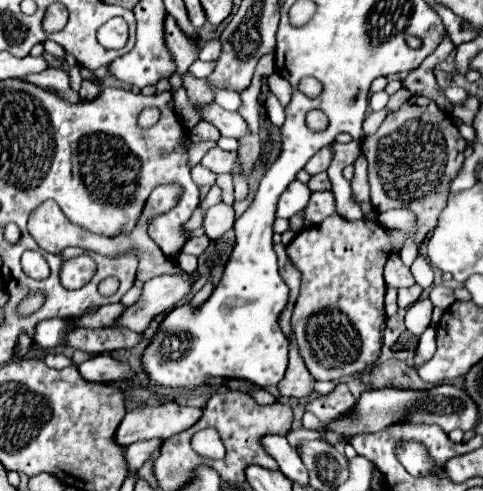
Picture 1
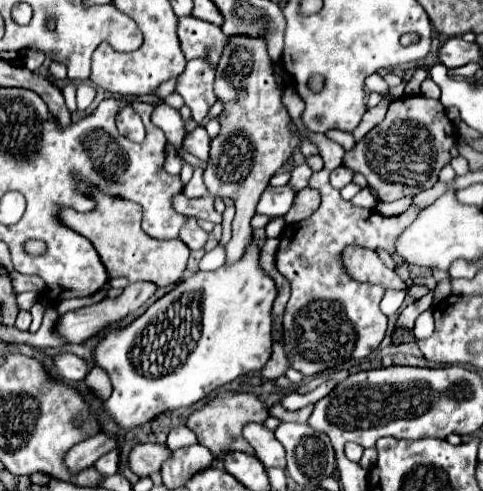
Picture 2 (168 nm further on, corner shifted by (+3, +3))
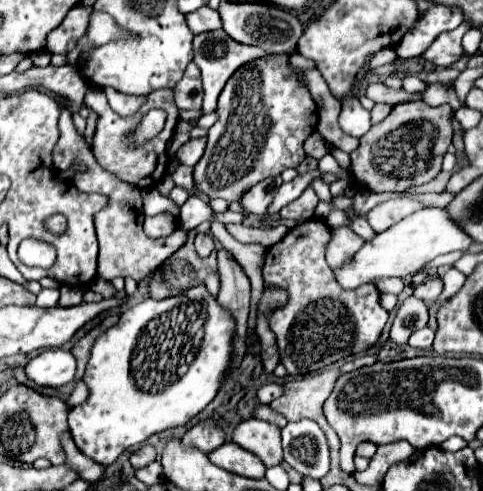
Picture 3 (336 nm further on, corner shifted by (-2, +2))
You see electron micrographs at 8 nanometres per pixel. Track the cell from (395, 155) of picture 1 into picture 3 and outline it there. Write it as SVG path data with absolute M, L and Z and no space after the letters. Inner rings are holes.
M424 102L396 104L392 112L374 124L362 138L360 146L350 154L356 188L370 192L404 192L410 186L420 186L436 178L442 166L442 156L452 144L452 106L428 106Z

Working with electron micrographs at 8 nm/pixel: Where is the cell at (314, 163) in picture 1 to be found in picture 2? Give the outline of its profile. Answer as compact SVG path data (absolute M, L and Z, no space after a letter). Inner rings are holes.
M303 163L303 165L299 165L299 167L293 169L293 173L291 173L291 181L289 181L289 183L291 183L297 191L301 191L303 187L307 187L311 175L313 175L311 167L309 167L307 163Z

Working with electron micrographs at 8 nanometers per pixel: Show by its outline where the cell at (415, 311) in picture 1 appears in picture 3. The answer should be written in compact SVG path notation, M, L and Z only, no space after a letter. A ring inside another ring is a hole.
M408 296L396 316L394 316L394 322L392 322L392 328L390 328L390 340L394 344L406 344L410 334L424 328L428 324L428 306L426 302L414 298L414 296Z

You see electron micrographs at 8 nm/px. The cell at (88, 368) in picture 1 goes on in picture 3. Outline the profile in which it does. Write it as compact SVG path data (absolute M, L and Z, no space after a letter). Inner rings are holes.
M62 348L44 350L24 366L28 380L36 382L38 386L52 386L52 388L72 382L74 370L76 370L74 356Z

